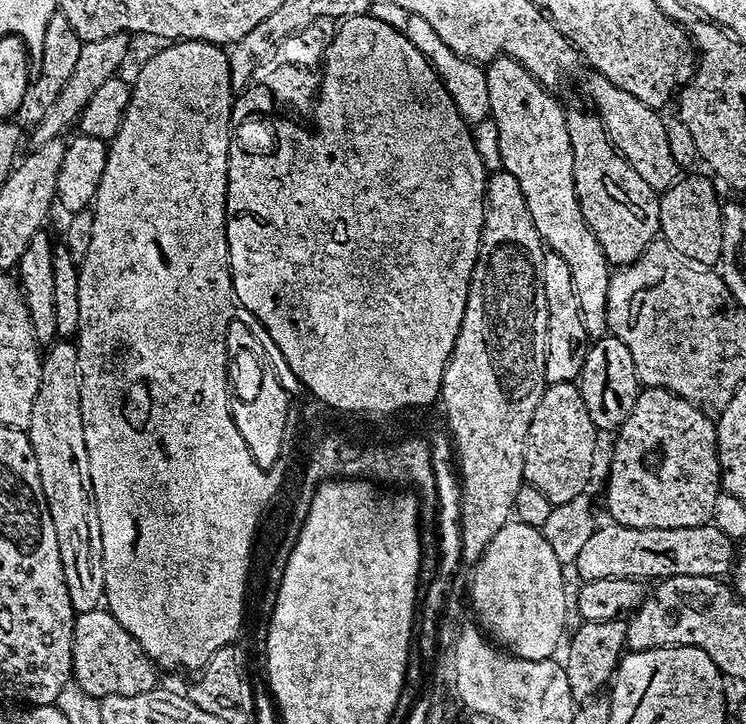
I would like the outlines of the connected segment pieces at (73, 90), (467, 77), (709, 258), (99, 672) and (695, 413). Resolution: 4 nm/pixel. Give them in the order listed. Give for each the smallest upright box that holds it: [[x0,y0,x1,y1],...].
[[31,34,129,146],[403,15,490,126],[659,176,723,266],[72,607,157,696],[608,387,722,530]]

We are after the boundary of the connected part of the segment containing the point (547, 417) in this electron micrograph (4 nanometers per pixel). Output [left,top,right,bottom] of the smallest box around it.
[523,382,598,506]

